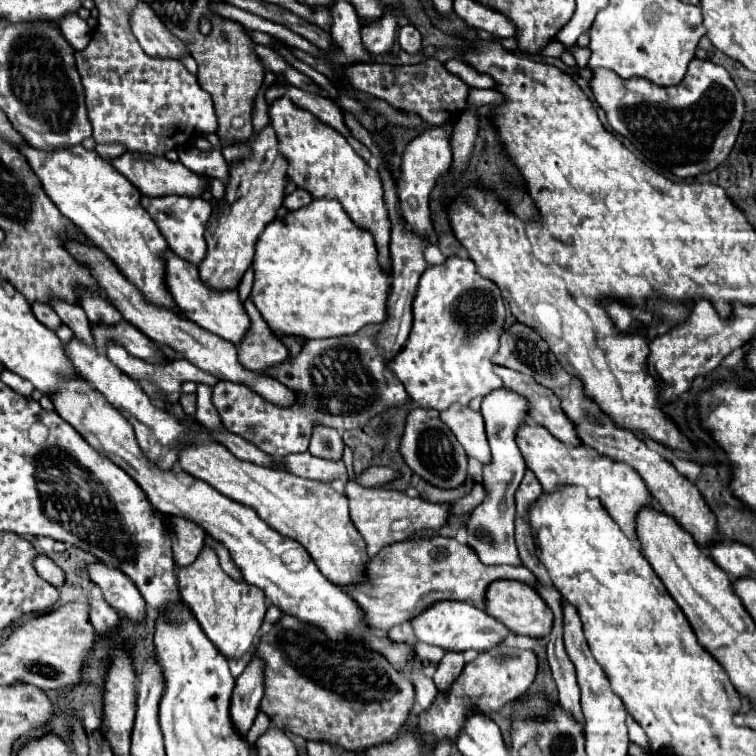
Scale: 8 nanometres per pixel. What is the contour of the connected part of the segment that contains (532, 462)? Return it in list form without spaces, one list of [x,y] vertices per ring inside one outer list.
[[[523,423],[517,429],[517,445],[521,449],[521,455],[525,459],[525,465],[529,471],[535,473],[535,477],[539,479],[541,487],[547,491],[553,491],[553,487],[557,485],[567,485],[567,483],[575,483],[585,487],[589,497],[595,497],[601,501],[601,505],[605,507],[605,511],[611,515],[611,519],[621,527],[621,531],[633,541],[635,539],[635,519],[639,513],[639,507],[645,507],[649,503],[653,503],[653,497],[649,495],[643,479],[637,475],[637,471],[633,471],[633,467],[627,467],[625,463],[613,461],[607,455],[597,453],[591,447],[579,445],[565,445],[561,441],[557,441],[545,427],[541,425],[529,425]]]

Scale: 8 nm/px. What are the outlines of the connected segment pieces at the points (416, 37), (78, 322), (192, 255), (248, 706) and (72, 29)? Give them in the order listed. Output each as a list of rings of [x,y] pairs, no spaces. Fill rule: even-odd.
[[[413,25],[399,27],[397,41],[399,41],[401,49],[407,51],[407,53],[417,53],[419,47],[421,47],[421,35],[419,35],[419,31]]]
[[[51,299],[49,303],[55,313],[61,317],[61,321],[65,325],[69,325],[69,329],[75,333],[75,337],[81,337],[83,343],[93,345],[93,335],[89,335],[89,319],[85,315],[85,311],[81,311],[79,305],[61,301],[61,299]]]
[[[165,195],[165,197],[141,197],[141,205],[157,223],[161,235],[165,237],[169,249],[177,253],[181,259],[197,265],[201,257],[205,257],[207,243],[203,239],[203,229],[211,217],[211,203],[201,197],[179,197],[179,195]]]
[[[253,659],[243,675],[235,681],[235,689],[231,695],[231,707],[229,707],[229,715],[231,715],[231,723],[233,727],[237,727],[239,735],[247,735],[247,731],[251,729],[255,717],[257,717],[257,707],[261,703],[261,695],[263,695],[263,679],[261,679],[261,661]]]
[[[67,13],[61,17],[59,27],[65,35],[65,39],[79,51],[85,49],[89,43],[89,27],[77,13]]]

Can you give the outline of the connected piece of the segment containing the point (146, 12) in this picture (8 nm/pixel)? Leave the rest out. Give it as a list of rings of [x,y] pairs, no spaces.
[[[139,1],[131,11],[131,31],[143,51],[151,57],[181,59],[181,55],[187,53],[183,41],[179,41],[155,15],[155,11],[143,1]]]

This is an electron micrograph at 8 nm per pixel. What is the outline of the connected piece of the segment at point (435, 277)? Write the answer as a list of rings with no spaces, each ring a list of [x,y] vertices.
[[[451,255],[443,263],[427,267],[425,273],[421,275],[419,289],[413,301],[413,329],[407,347],[397,353],[397,359],[393,359],[393,373],[405,385],[413,401],[421,407],[433,407],[437,411],[445,411],[453,403],[469,405],[471,399],[483,397],[503,387],[501,379],[493,373],[495,365],[491,363],[491,357],[495,355],[499,345],[503,325],[505,325],[505,305],[497,285],[481,277],[471,259]]]

